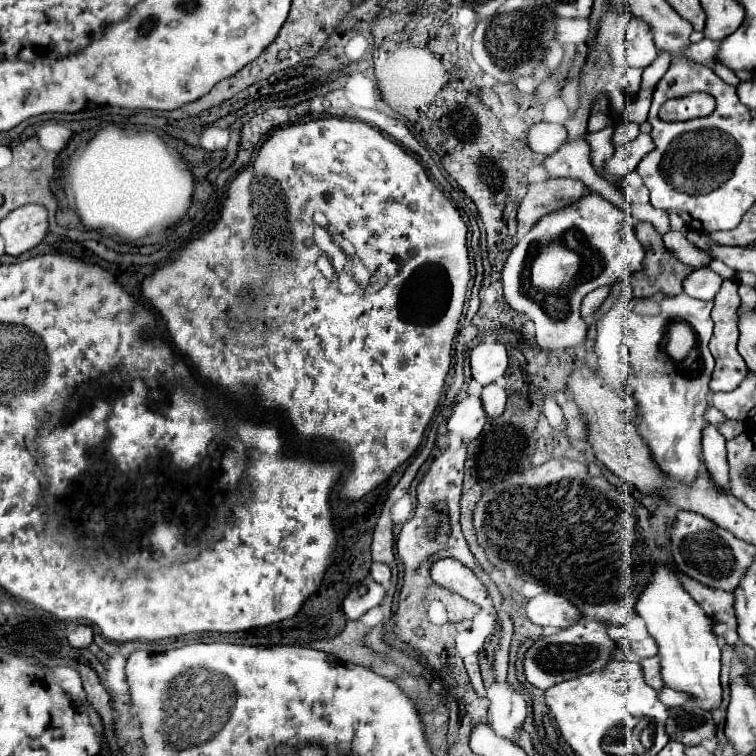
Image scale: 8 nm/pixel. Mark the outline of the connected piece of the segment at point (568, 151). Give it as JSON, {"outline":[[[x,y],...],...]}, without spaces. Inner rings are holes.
{"outline":[[[585,139],[561,145],[561,149],[557,149],[553,155],[545,157],[543,167],[547,169],[549,177],[579,179],[587,189],[599,193],[607,201],[615,205],[629,205],[621,187],[605,181],[601,175],[597,175],[597,171],[593,171],[593,165],[589,161],[589,145]]]}

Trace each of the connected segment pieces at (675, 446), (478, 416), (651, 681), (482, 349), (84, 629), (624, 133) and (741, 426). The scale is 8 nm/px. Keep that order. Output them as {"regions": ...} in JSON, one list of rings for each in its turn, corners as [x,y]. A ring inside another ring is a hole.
{"regions":[[[[620,282],[611,285],[611,304],[610,319],[598,317],[596,309],[593,311],[593,321],[597,325],[597,338],[604,339],[605,347],[605,365],[603,367],[603,376],[599,378],[597,385],[603,385],[603,393],[599,389],[599,397],[619,397],[617,405],[607,405],[607,409],[611,407],[619,407],[623,411],[623,421],[627,423],[635,423],[641,431],[641,435],[647,439],[649,449],[657,461],[657,465],[669,473],[671,477],[675,477],[677,481],[693,481],[697,471],[701,469],[701,429],[707,425],[703,421],[703,411],[707,407],[707,393],[709,393],[709,379],[711,379],[711,371],[713,371],[713,357],[707,349],[707,341],[711,337],[713,331],[713,321],[709,317],[713,301],[701,301],[701,299],[693,299],[685,293],[679,293],[675,297],[667,297],[667,295],[655,295],[655,297],[647,297],[647,299],[633,299],[626,303],[620,300]],[[671,321],[685,321],[693,327],[695,335],[697,335],[697,353],[699,353],[699,365],[683,365],[683,363],[675,363],[667,351],[665,351],[665,333]]],[[[465,397],[455,405],[455,411],[447,423],[447,431],[459,435],[465,441],[475,441],[485,425],[487,417],[479,397]]],[[[657,657],[645,659],[645,661],[641,661],[641,667],[643,667],[645,683],[651,685],[653,689],[661,689],[663,681],[661,681],[661,675],[659,675],[659,659]]],[[[481,343],[471,351],[471,375],[485,387],[505,375],[507,361],[507,349],[503,343]]],[[[75,625],[75,629],[67,635],[67,639],[75,649],[89,647],[89,643],[93,641],[93,629],[89,625]]],[[[625,121],[625,123],[621,123],[621,125],[615,129],[615,133],[613,133],[613,145],[619,147],[619,145],[623,145],[623,143],[629,143],[629,141],[633,141],[637,135],[639,135],[639,125],[633,123],[633,121]]],[[[725,421],[717,429],[719,429],[719,433],[723,433],[725,439],[733,439],[745,431],[745,423],[743,421]]]]}

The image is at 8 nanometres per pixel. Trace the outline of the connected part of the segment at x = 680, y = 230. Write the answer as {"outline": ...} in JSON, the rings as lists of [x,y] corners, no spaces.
{"outline":[[[669,211],[669,221],[671,221],[671,231],[663,236],[665,251],[673,255],[679,263],[693,269],[709,265],[709,257],[697,251],[697,247],[693,247],[693,244],[686,239],[687,227],[677,211]]]}

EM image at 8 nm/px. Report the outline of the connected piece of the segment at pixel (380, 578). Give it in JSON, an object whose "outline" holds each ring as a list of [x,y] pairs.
{"outline":[[[373,563],[371,565],[371,577],[377,583],[385,583],[385,581],[391,579],[391,569],[387,565],[383,565],[383,563]]]}

